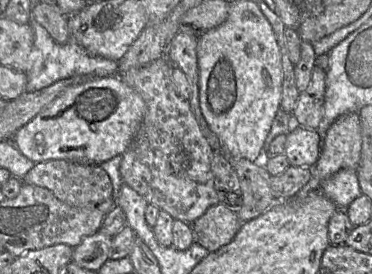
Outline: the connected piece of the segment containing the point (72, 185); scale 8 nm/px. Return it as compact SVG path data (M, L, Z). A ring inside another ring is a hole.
M67 160L35 163L22 178L22 183L46 188L58 200L74 207L95 207L113 198L112 183L108 174L95 164Z

